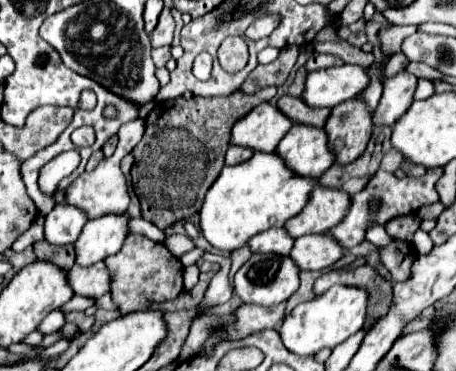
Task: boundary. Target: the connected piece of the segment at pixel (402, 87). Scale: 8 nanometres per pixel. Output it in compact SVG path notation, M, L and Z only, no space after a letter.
M407 71L384 80L382 99L372 111L374 127L392 127L408 111L417 82L418 78Z

